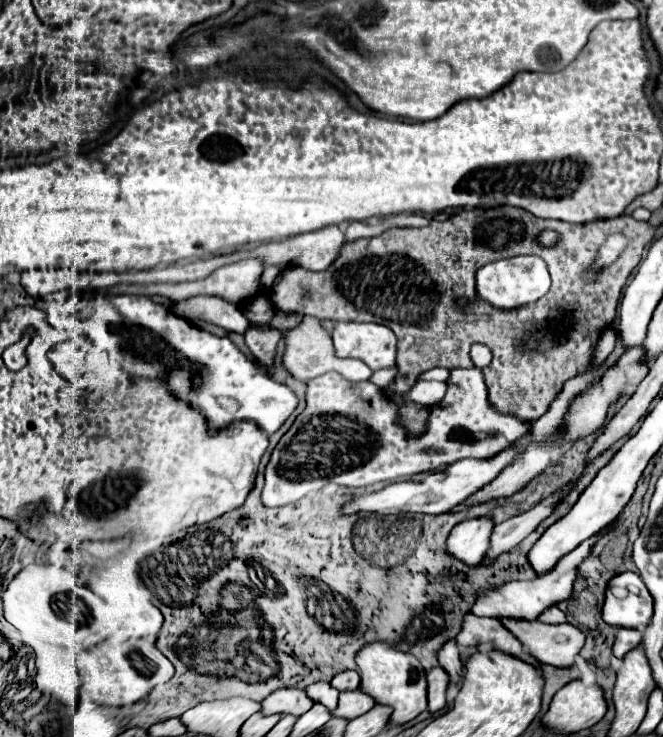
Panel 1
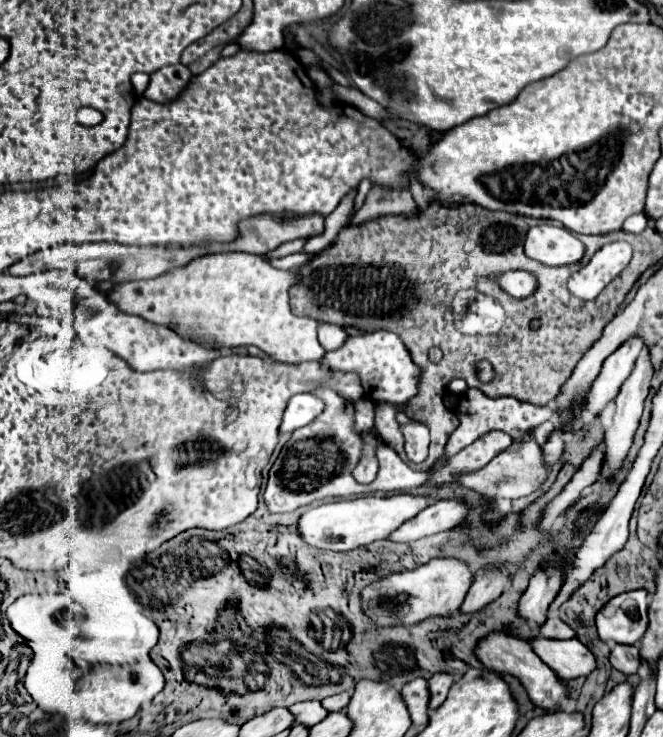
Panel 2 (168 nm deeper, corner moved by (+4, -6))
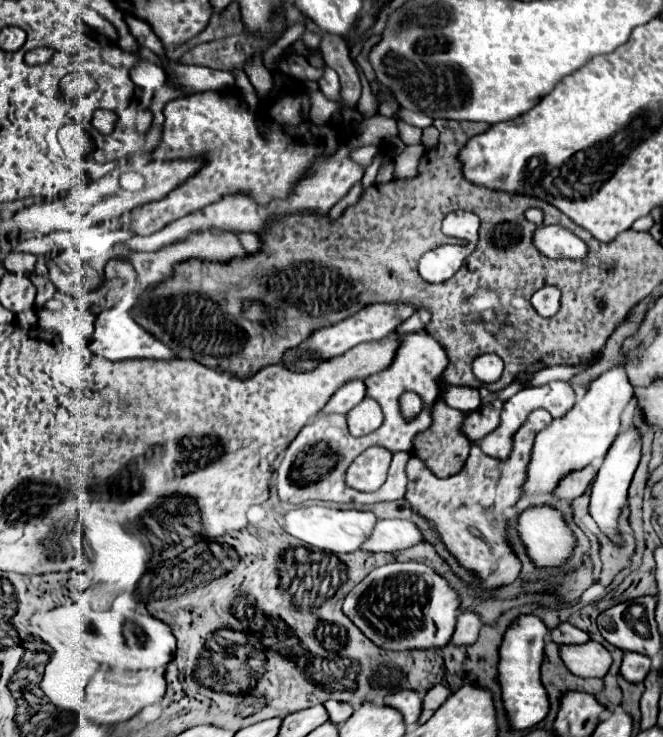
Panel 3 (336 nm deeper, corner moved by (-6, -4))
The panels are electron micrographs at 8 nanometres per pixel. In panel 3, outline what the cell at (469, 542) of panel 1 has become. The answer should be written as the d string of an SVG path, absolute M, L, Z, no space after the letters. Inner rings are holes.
M391 562L391 564L375 568L345 596L345 602L343 602L343 614L347 614L347 618L369 640L373 640L375 646L383 650L391 650L391 652L443 648L453 636L457 610L459 610L457 592L447 584L445 578L441 578L433 568L421 562Z

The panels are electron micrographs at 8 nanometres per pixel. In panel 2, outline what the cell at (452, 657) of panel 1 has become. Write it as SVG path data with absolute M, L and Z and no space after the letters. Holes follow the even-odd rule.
M441 672L441 674L435 674L433 678L429 678L429 692L431 692L429 708L431 710L437 710L445 702L451 686L453 686L453 676L451 674Z

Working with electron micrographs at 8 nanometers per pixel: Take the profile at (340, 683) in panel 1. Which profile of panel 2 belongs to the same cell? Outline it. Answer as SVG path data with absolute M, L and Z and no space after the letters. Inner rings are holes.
M341 692L341 694L335 694L335 696L329 696L325 698L321 704L329 710L329 712L337 712L337 710L345 710L347 704L349 704L349 694L347 692Z

